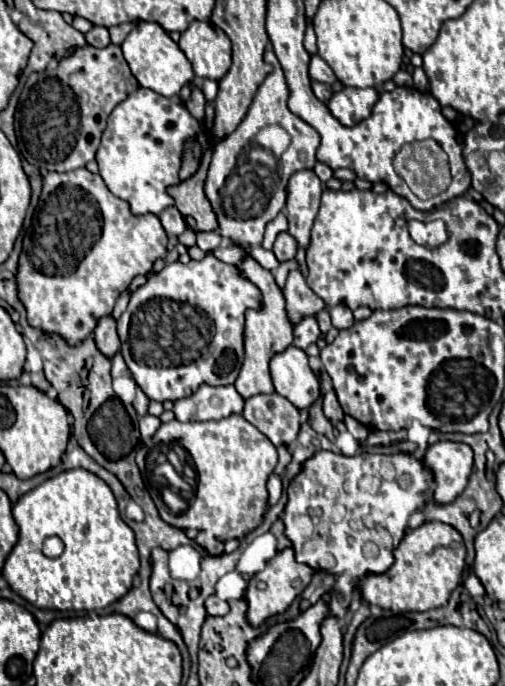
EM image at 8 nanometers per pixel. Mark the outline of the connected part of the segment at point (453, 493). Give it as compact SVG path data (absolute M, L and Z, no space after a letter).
M442 440L426 450L424 464L432 468L436 478L434 500L438 504L452 502L468 484L474 452L464 442Z

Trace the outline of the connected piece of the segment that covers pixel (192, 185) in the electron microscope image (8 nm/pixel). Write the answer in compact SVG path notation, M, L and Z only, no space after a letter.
M207 131L208 146L204 152L198 172L168 188L168 194L176 200L176 208L182 212L182 218L186 220L186 226L192 232L212 232L218 228L218 220L214 216L214 210L210 208L210 202L204 194L204 180L207 178L207 171L211 162L213 152L213 138L210 131Z

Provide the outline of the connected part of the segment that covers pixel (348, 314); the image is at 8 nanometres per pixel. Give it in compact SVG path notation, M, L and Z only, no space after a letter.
M338 304L334 308L330 308L330 316L332 316L332 324L334 328L338 330L344 330L344 328L350 328L354 324L354 316L352 316L352 310Z

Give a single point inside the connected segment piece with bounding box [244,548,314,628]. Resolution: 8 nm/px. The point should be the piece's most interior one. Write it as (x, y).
(285, 579)

